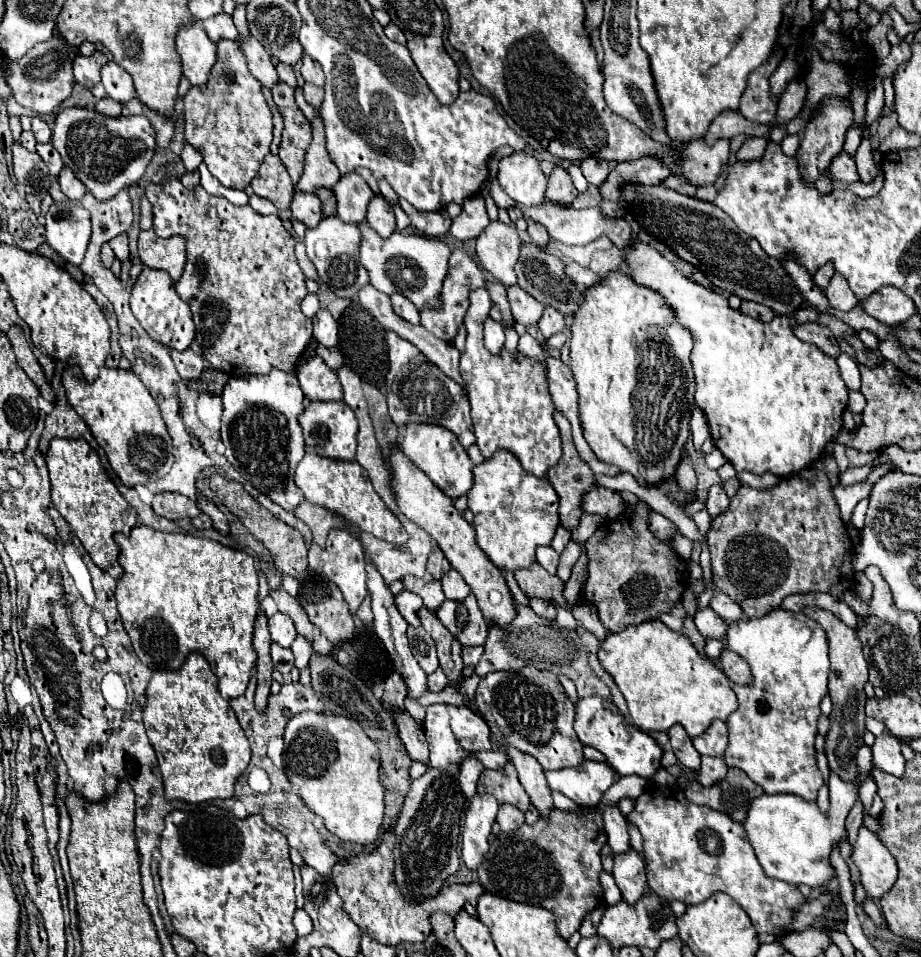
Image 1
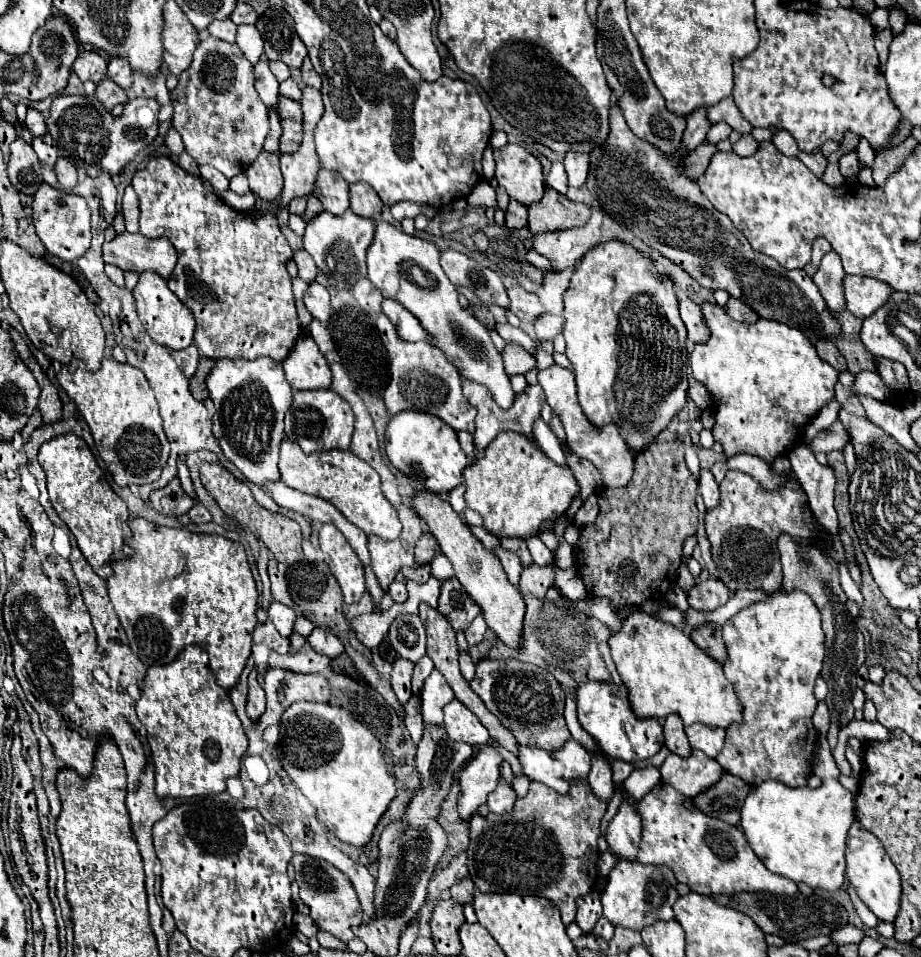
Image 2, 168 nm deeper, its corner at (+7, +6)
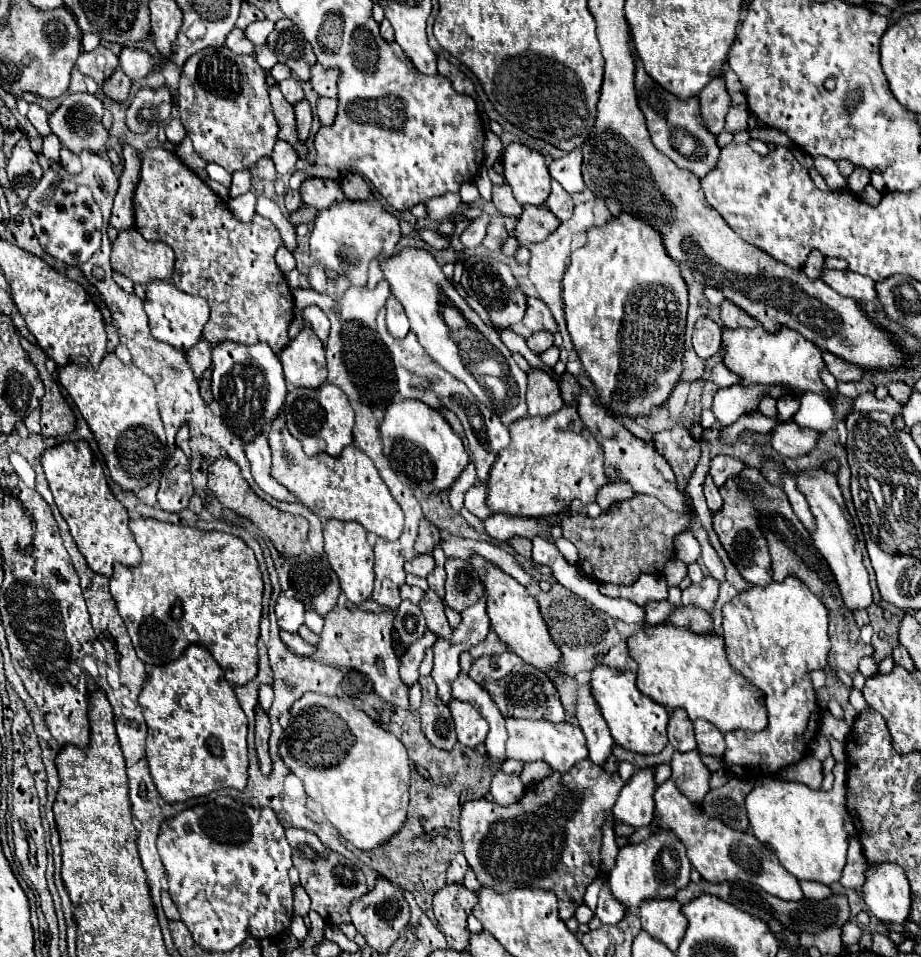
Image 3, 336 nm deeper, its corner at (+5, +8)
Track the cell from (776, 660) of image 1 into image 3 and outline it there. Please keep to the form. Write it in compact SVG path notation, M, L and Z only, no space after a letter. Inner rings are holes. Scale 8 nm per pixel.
M789 576L785 582L777 584L773 582L771 586L751 586L749 590L737 594L735 600L723 606L723 640L731 668L765 694L765 706L769 718L767 728L761 732L745 732L745 730L727 732L725 734L727 750L723 762L727 770L737 778L759 780L765 776L773 776L783 768L803 760L809 754L807 748L819 730L821 710L817 706L809 672L827 666L827 652L831 648L827 636L827 608L795 576Z

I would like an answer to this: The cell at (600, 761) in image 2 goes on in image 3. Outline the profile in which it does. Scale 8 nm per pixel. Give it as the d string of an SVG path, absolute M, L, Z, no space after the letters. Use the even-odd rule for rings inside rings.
M579 686L579 704L577 704L577 720L583 728L589 748L589 760L597 766L603 766L607 758L613 754L615 740L607 728L603 716L599 716L599 708L595 708L595 700L591 700L591 686Z

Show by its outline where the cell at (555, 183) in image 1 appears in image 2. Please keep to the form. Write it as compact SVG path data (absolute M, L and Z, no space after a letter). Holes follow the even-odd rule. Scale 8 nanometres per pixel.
M545 190L545 196L537 204L529 204L527 228L533 236L543 232L555 232L563 228L584 226L591 215L591 208L583 203L569 202L565 196Z

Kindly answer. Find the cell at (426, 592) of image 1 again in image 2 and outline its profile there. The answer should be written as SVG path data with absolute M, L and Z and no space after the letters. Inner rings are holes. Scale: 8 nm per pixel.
M429 564L425 566L411 566L411 568L403 568L403 574L407 580L415 580L415 582L425 582L431 576Z

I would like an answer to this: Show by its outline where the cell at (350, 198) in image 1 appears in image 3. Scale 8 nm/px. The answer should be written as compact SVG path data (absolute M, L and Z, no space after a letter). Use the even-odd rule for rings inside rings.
M311 178L311 180L305 180L305 184L299 188L299 192L303 196L303 202L317 210L327 210L345 200L345 194L343 194L339 182L335 182L335 180Z

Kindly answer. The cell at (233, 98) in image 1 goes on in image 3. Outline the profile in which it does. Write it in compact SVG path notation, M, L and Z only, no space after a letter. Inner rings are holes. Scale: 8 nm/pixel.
M227 46L205 48L183 64L177 90L179 90L177 94L179 118L183 122L187 136L193 140L195 152L205 162L215 162L223 166L227 172L235 172L235 170L251 168L259 158L271 154L273 144L277 140L277 120L271 112L271 104L267 96L265 72L257 64L255 56L235 54Z

